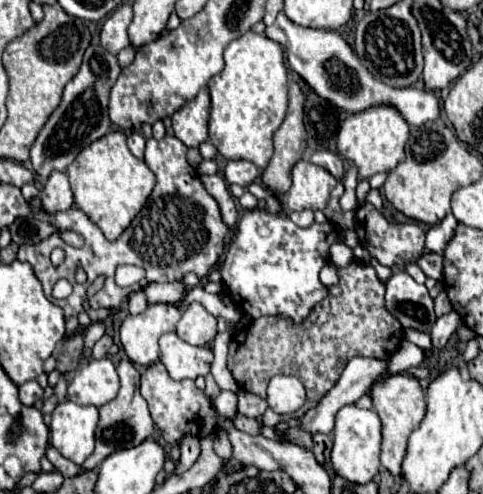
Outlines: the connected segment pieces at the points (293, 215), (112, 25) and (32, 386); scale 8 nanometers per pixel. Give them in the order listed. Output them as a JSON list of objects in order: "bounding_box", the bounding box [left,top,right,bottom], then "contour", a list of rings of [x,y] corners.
[{"bounding_box":[288,210,314,226],"contour":[[[304,210],[304,212],[288,212],[288,218],[292,222],[296,222],[298,226],[310,226],[312,220],[314,220],[314,216],[312,216],[310,210]]]},{"bounding_box":[100,4,132,54],"contour":[[[124,4],[124,6],[116,8],[108,16],[108,20],[104,22],[102,32],[100,32],[100,44],[110,54],[118,54],[122,48],[130,46],[128,34],[126,34],[130,22],[132,22],[132,6],[130,4]]]},{"bounding_box":[18,380,44,406],"contour":[[[38,380],[24,382],[24,386],[18,386],[18,390],[20,390],[20,402],[26,406],[34,406],[34,402],[42,400],[42,396],[44,396],[44,390],[38,384]]]}]

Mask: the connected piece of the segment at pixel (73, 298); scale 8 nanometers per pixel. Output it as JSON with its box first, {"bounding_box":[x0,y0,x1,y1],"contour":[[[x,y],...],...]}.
{"bounding_box":[54,288,88,318],"contour":[[[74,288],[74,292],[66,298],[66,300],[56,300],[54,304],[60,306],[64,310],[64,318],[72,318],[72,316],[78,316],[80,312],[86,310],[84,302],[86,302],[86,290],[88,288]]]}

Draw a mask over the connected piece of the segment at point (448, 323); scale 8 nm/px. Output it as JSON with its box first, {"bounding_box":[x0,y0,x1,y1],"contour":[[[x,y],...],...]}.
{"bounding_box":[430,310,462,350],"contour":[[[454,310],[450,314],[444,314],[442,318],[438,318],[432,332],[430,332],[432,334],[432,350],[442,350],[460,322],[462,320]]]}

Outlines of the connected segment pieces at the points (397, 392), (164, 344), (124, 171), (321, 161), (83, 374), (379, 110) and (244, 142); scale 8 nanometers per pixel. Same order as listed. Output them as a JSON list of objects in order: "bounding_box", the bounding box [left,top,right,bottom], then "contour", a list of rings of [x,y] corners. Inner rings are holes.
[{"bounding_box":[370,374,426,476],"contour":[[[390,374],[386,378],[380,378],[370,388],[374,410],[380,416],[382,422],[382,452],[380,462],[386,470],[390,470],[394,476],[400,474],[400,464],[406,454],[406,442],[408,436],[420,426],[424,414],[426,414],[426,396],[418,382],[418,378],[410,374]]]},{"bounding_box":[160,332,212,380],"contour":[[[174,332],[160,338],[160,362],[166,366],[172,380],[198,378],[210,372],[212,350],[208,346],[192,346],[180,340]]]},{"bounding_box":[66,132,156,240],"contour":[[[108,132],[92,142],[92,146],[86,146],[68,166],[66,174],[72,184],[76,206],[84,210],[96,226],[100,226],[108,240],[116,240],[124,232],[132,218],[142,210],[156,184],[156,176],[146,162],[128,150],[122,132]]]},{"bounding_box":[312,150,344,180],"contour":[[[318,150],[318,160],[312,160],[312,162],[316,162],[322,168],[326,168],[336,180],[344,178],[344,162],[342,162],[342,158],[336,152]]]},{"bounding_box":[66,358,120,406],"contour":[[[110,358],[92,360],[76,370],[74,380],[68,384],[66,398],[80,406],[102,406],[116,398],[120,388],[116,366]]]},{"bounding_box":[338,106,408,180],"contour":[[[376,106],[364,114],[352,114],[342,122],[338,132],[338,154],[352,162],[358,170],[358,180],[368,180],[378,172],[390,172],[404,160],[408,140],[408,124],[392,106]]]},{"bounding_box":[208,32,288,168],"contour":[[[246,32],[224,50],[226,66],[208,82],[210,90],[210,142],[226,160],[248,160],[264,168],[272,158],[272,134],[288,108],[288,70],[278,42]]]}]

